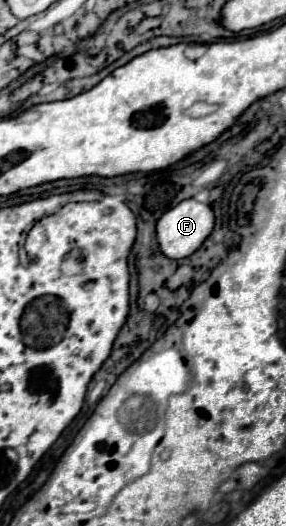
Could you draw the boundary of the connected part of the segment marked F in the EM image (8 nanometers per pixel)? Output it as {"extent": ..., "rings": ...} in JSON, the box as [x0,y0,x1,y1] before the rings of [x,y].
{"extent":[156,198,214,258],"rings":[[[188,198],[162,214],[156,224],[158,244],[168,258],[186,258],[194,254],[214,228],[214,212],[210,204]]]}

